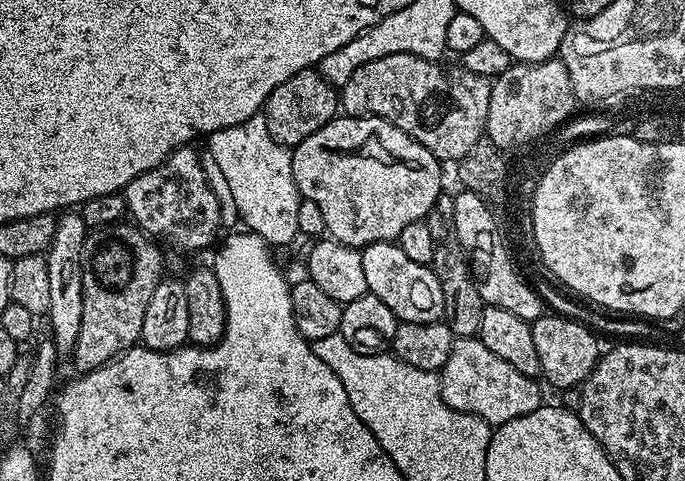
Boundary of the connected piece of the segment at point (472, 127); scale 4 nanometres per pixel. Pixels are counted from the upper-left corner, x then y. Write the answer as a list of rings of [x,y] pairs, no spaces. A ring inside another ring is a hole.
[[[390,54],[386,58],[374,58],[374,62],[358,66],[358,70],[350,74],[350,82],[339,89],[339,107],[346,116],[380,116],[398,130],[413,136],[422,146],[426,146],[426,150],[434,153],[437,160],[458,162],[463,156],[470,154],[470,150],[474,150],[474,146],[481,143],[485,135],[492,86],[487,76],[475,76],[465,72],[460,66],[447,72],[442,65],[443,63],[423,60],[410,54]]]

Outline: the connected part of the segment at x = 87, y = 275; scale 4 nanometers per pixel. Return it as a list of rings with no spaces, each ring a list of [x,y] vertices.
[[[108,224],[105,228],[89,231],[88,241],[84,243],[82,259],[82,326],[78,329],[78,342],[70,357],[76,363],[76,372],[93,372],[115,360],[122,352],[128,351],[139,341],[142,334],[142,318],[146,306],[150,306],[150,294],[160,285],[164,264],[160,261],[157,241],[141,232],[135,224]]]

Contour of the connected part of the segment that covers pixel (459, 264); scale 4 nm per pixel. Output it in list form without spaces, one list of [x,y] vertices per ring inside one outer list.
[[[441,194],[428,211],[426,222],[430,226],[430,234],[434,237],[434,258],[430,265],[432,273],[438,278],[438,286],[442,286],[444,299],[443,323],[450,326],[453,337],[472,338],[482,326],[482,310],[486,307],[482,294],[478,294],[476,277],[472,275],[472,266],[464,247],[456,239],[454,226],[454,199],[451,195]]]

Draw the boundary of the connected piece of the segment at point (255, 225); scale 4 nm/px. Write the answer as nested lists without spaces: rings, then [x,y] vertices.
[[[264,115],[246,118],[238,126],[226,126],[211,133],[207,140],[206,152],[214,156],[227,179],[243,227],[258,234],[269,246],[297,239],[300,236],[298,206],[302,197],[294,182],[292,153],[270,138]]]

